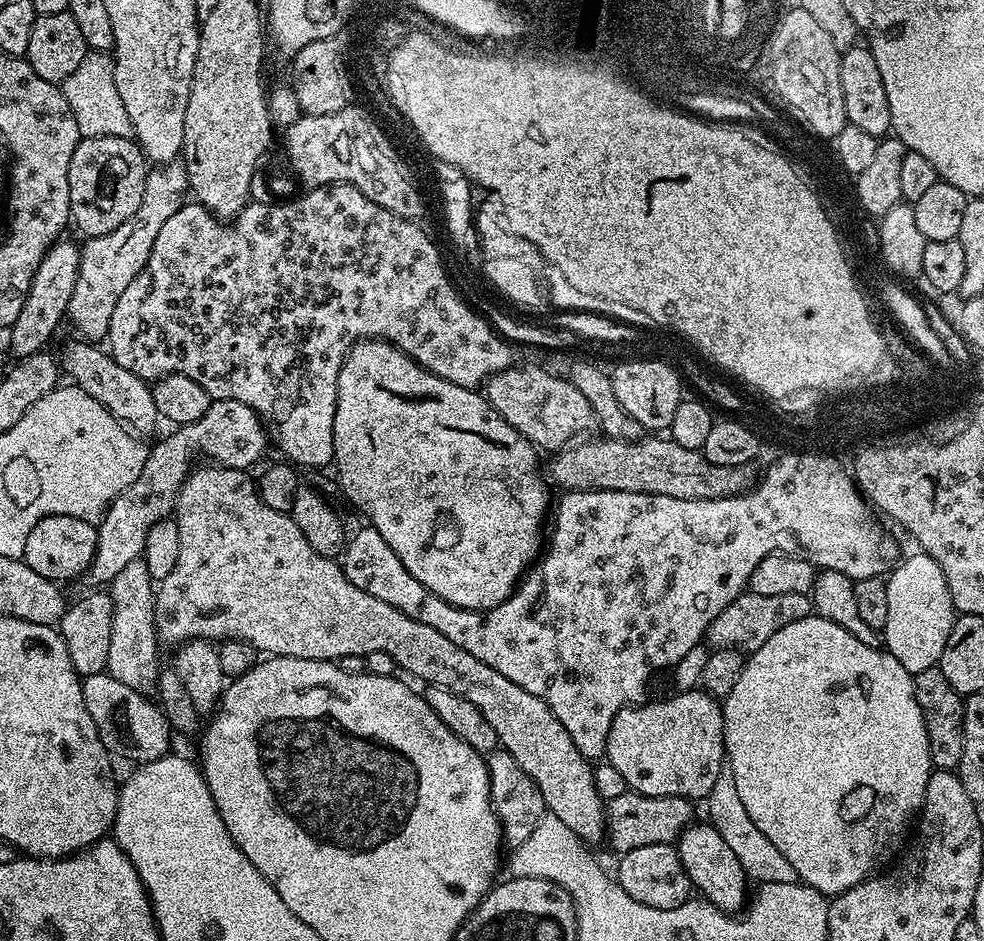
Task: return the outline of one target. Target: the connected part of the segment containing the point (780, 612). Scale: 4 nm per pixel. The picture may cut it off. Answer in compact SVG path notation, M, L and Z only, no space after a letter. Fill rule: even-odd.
M750 590L741 592L714 622L710 622L706 640L713 649L739 648L745 654L751 654L762 646L762 642L782 630L782 626L790 626L790 622L798 622L801 618L813 615L812 598L809 593L795 592L794 594L754 594Z

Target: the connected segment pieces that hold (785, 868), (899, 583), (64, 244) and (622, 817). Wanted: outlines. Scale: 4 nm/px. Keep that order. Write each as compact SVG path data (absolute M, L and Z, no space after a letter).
M725 766L718 774L718 782L714 782L714 790L710 790L706 798L707 804L707 819L714 826L714 830L722 834L726 846L730 846L734 858L738 858L738 863L741 864L749 881L757 885L770 882L797 882L798 877L794 866L790 866L788 859L782 858L782 850L778 850L778 846L774 846L774 842L770 842L770 838L766 838L766 834L762 834L762 830L754 826L750 814L746 814L742 806L742 798L738 798L738 786L734 782L734 774L728 767Z
M913 552L913 556L905 555L887 573L888 616L882 630L882 644L891 656L906 666L908 672L915 674L939 665L942 650L946 650L946 638L950 638L952 623L958 613L952 606L942 566L938 566L938 562L934 562L934 558L925 552Z
M61 238L50 246L50 250L42 258L34 278L30 282L30 290L26 294L26 302L22 306L22 314L7 329L8 348L16 360L30 358L30 354L38 354L49 347L48 339L56 332L60 323L65 323L70 304L70 294L74 294L74 282L78 282L78 266L80 265L81 245L71 244L67 238Z
M631 790L606 804L606 840L612 843L616 854L638 850L647 844L672 844L693 823L693 801L681 796L644 796Z

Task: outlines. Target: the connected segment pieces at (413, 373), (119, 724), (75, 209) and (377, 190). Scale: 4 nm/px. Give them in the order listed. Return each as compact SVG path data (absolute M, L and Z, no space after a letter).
M359 340L359 342L353 344L351 350L348 351L347 358L342 362L342 370L338 374L338 398L336 399L336 409L334 410L334 450L336 451L334 469L336 468L336 476L340 479L340 488L344 491L345 498L348 499L358 511L364 512L365 518L368 519L365 521L367 521L371 527L376 528L378 534L382 534L382 539L386 541L386 546L390 546L390 550L394 550L394 554L398 554L398 562L402 562L402 566L406 566L406 570L410 570L410 574L414 574L414 578L418 578L418 582L422 582L422 586L426 586L426 590L438 594L438 598L450 602L455 608L469 608L475 612L487 612L489 608L506 602L506 598L512 596L512 593L516 590L517 584L524 579L532 565L537 563L538 557L542 552L542 541L546 536L546 517L550 512L550 500L548 504L549 481L546 479L545 473L543 476L543 474L540 473L539 466L536 465L536 455L538 455L538 452L534 445L522 434L518 434L518 430L514 426L510 426L505 422L502 418L502 414L498 414L498 410L494 410L494 406L491 402L481 395L479 391L463 388L462 386L454 386L454 382L446 382L446 378L438 378L438 374L430 374L430 370L418 366L414 362L414 358L410 358L405 352L398 350L392 344L387 344L384 340Z
M107 670L90 674L82 680L82 702L94 718L94 726L102 738L104 747L113 757L125 756L132 762L157 760L169 755L174 733L164 716L164 709L155 699L138 690L130 690L126 682L118 682Z
M85 136L78 142L70 158L70 220L81 232L81 237L91 238L118 230L138 206L142 206L142 190L150 171L140 145L132 138L117 136Z
M347 106L338 113L318 117L302 114L298 122L287 125L284 152L288 155L289 166L293 168L291 171L298 177L299 183L308 188L352 184L362 190L366 198L390 210L390 214L401 216L404 220L419 221L426 207L423 201L418 201L412 184L404 180L404 172L396 168L396 160L388 156L388 148L380 144L376 130L381 125L375 119L371 120L362 109L354 107Z

